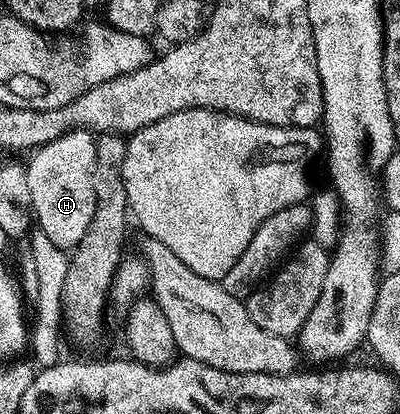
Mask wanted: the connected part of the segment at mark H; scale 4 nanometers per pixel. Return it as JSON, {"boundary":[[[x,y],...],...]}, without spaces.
{"boundary":[[[68,131],[58,139],[47,141],[41,147],[36,148],[28,156],[25,168],[25,180],[29,194],[27,202],[31,208],[32,218],[36,226],[51,241],[55,241],[60,247],[72,249],[77,242],[87,233],[87,225],[91,225],[91,217],[95,214],[95,153],[97,152],[97,140],[92,131]]]}

